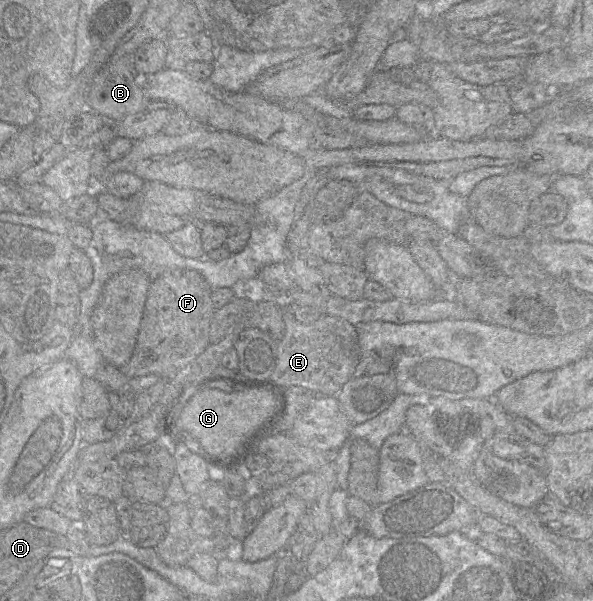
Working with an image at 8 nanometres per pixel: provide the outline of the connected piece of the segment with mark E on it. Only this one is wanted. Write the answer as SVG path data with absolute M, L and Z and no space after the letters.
M278 299L283 311L285 333L278 342L276 368L271 379L287 387L300 386L336 396L353 375L361 356L356 325L343 318L323 314L316 322L305 325L288 311L287 301Z

